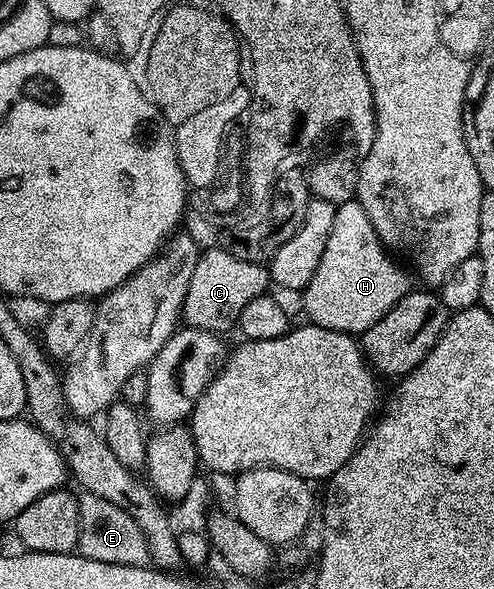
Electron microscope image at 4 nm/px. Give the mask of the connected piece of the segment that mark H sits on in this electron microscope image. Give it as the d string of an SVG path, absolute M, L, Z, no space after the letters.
M356 201L338 203L331 237L327 237L315 277L303 292L306 320L314 327L361 336L411 290L409 275L400 265L379 241L363 205Z

